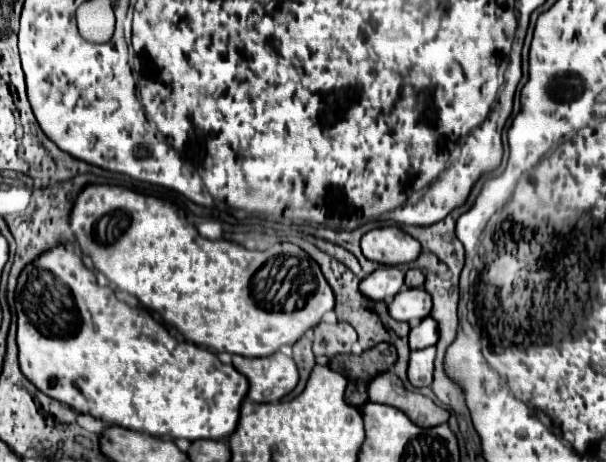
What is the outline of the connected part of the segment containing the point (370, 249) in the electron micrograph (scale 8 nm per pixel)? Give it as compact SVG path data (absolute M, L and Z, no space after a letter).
M400 227L372 229L362 237L362 253L366 259L382 265L412 263L420 255L420 243Z

